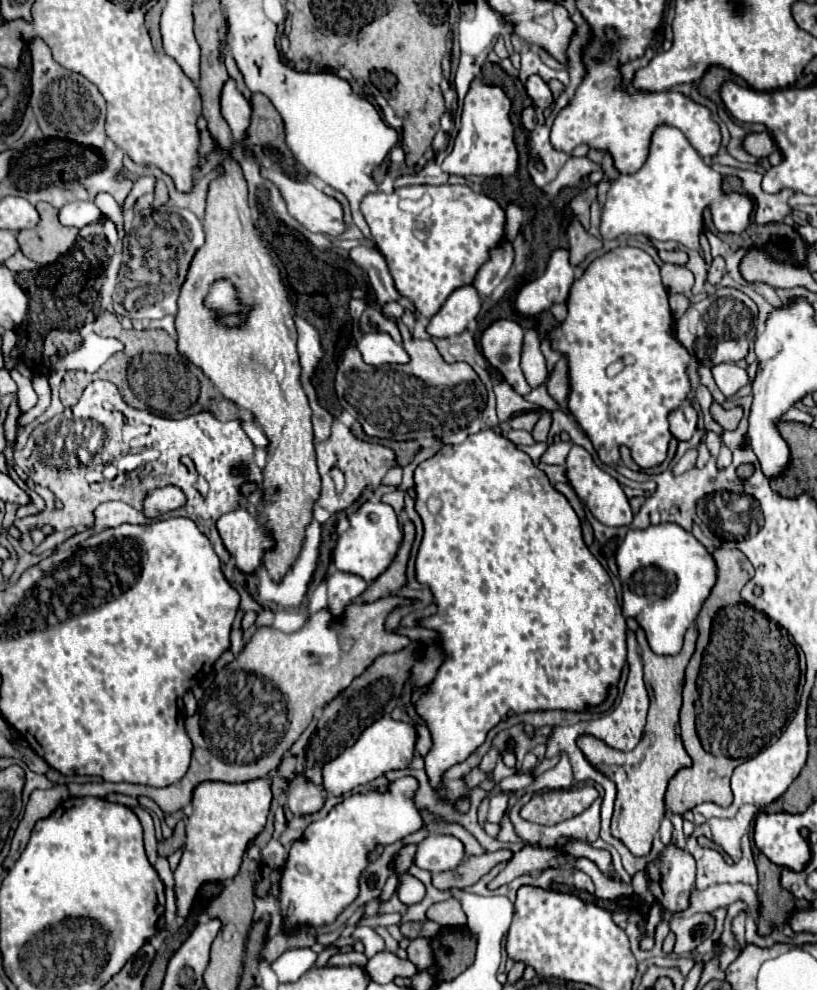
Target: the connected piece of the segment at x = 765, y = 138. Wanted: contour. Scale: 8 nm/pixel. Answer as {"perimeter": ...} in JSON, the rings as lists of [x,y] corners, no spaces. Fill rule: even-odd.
{"perimeter":[[[752,132],[752,134],[748,134],[744,146],[746,146],[746,150],[748,150],[752,156],[756,156],[756,158],[760,158],[760,156],[770,156],[770,154],[776,150],[776,142],[774,142],[774,138],[772,138],[770,132],[760,132],[760,134]]]}

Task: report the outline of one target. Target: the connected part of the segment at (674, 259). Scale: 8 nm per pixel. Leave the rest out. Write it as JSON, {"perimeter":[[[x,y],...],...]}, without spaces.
{"perimeter":[[[660,250],[658,256],[662,262],[670,262],[670,264],[686,264],[686,260],[688,260],[686,252],[682,252],[682,250],[672,250],[672,252]]]}

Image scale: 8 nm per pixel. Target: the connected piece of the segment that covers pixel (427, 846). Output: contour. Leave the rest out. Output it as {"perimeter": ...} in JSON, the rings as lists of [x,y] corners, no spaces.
{"perimeter":[[[450,834],[428,836],[418,844],[414,862],[428,872],[446,872],[460,864],[464,858],[464,844]]]}

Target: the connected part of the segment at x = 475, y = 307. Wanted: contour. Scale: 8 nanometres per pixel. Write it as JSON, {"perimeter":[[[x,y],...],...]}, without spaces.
{"perimeter":[[[472,284],[456,288],[448,296],[444,306],[438,310],[438,314],[432,316],[426,328],[428,334],[436,338],[444,338],[444,336],[456,336],[464,332],[468,322],[474,320],[476,314],[480,312],[480,302],[482,298]]]}

